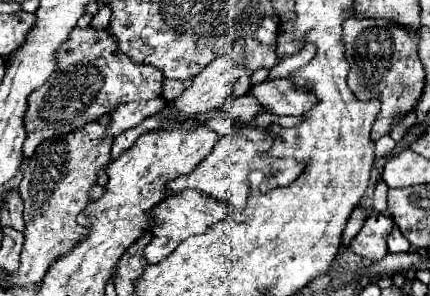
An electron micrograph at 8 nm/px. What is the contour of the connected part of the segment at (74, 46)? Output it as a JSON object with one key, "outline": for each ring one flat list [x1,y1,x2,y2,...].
{"outline":[[76,27,56,57,58,69,52,73,52,79,28,97,28,137,24,141,24,157,32,157,44,139,76,131,88,121,112,111,112,107,118,107,120,103,162,97,162,71,152,65,132,63,124,53,118,51,116,41,108,35,106,29]]}

